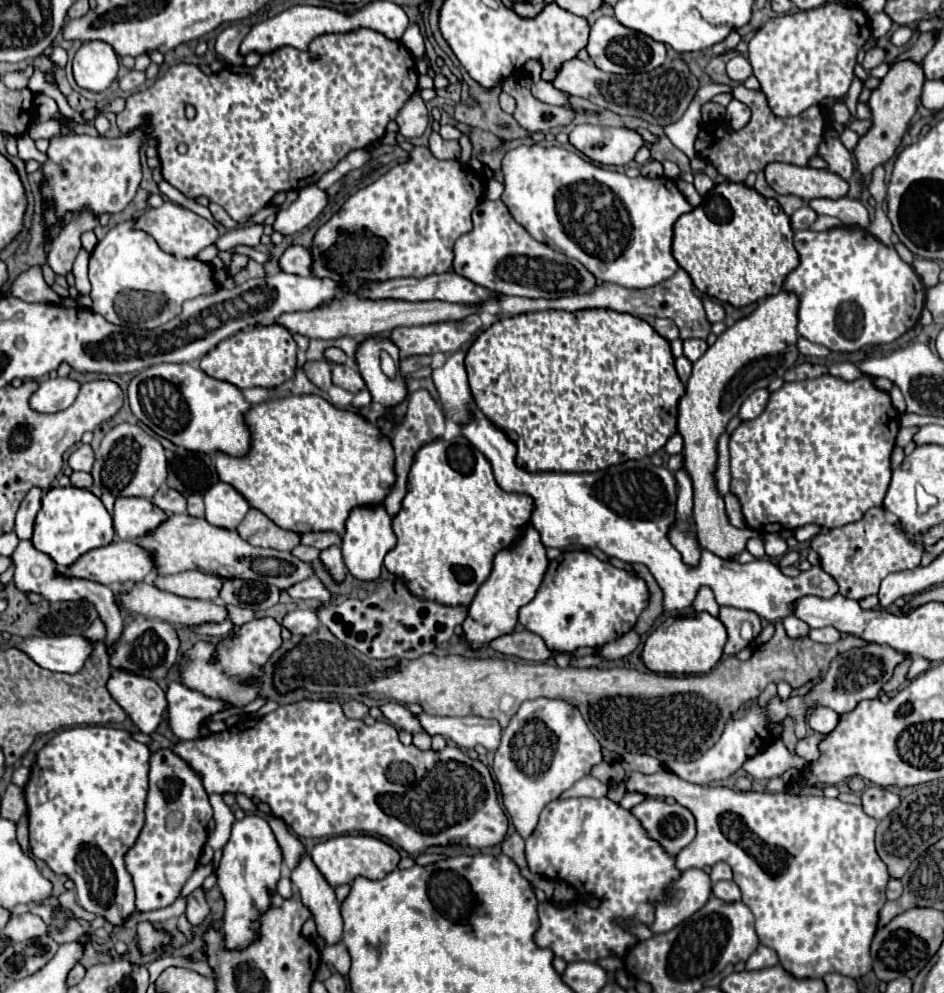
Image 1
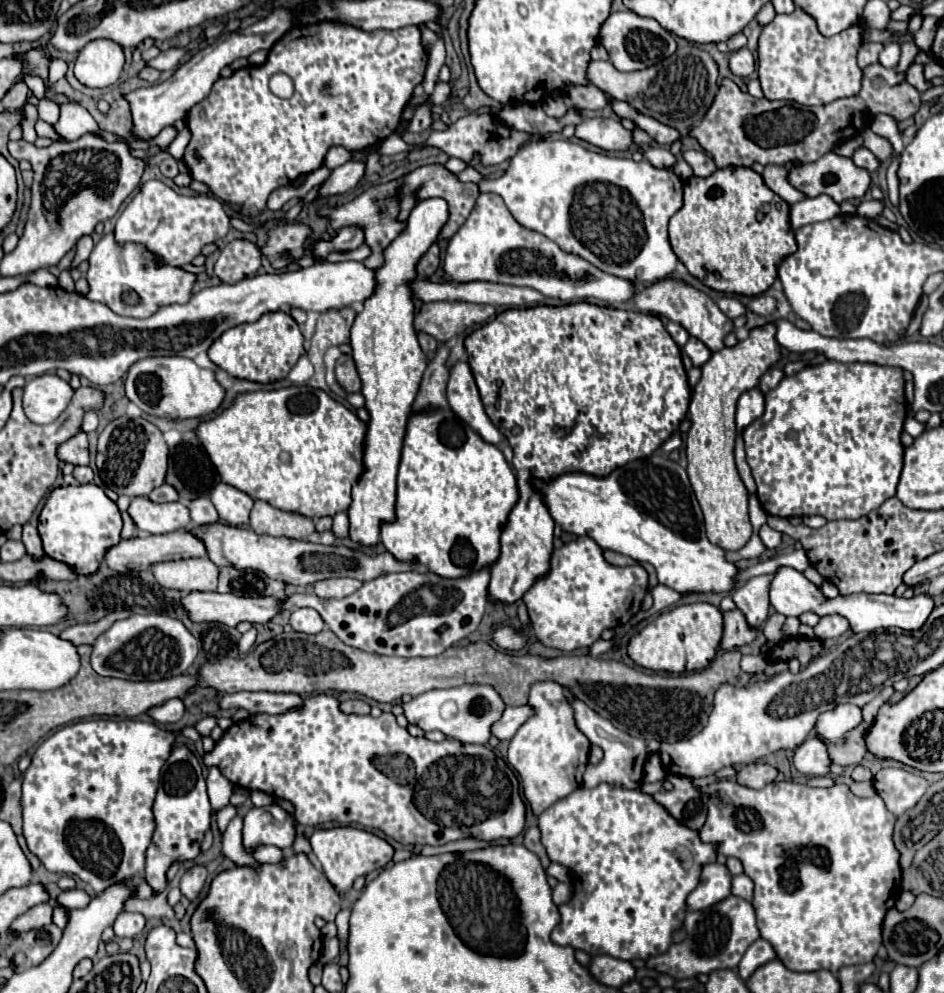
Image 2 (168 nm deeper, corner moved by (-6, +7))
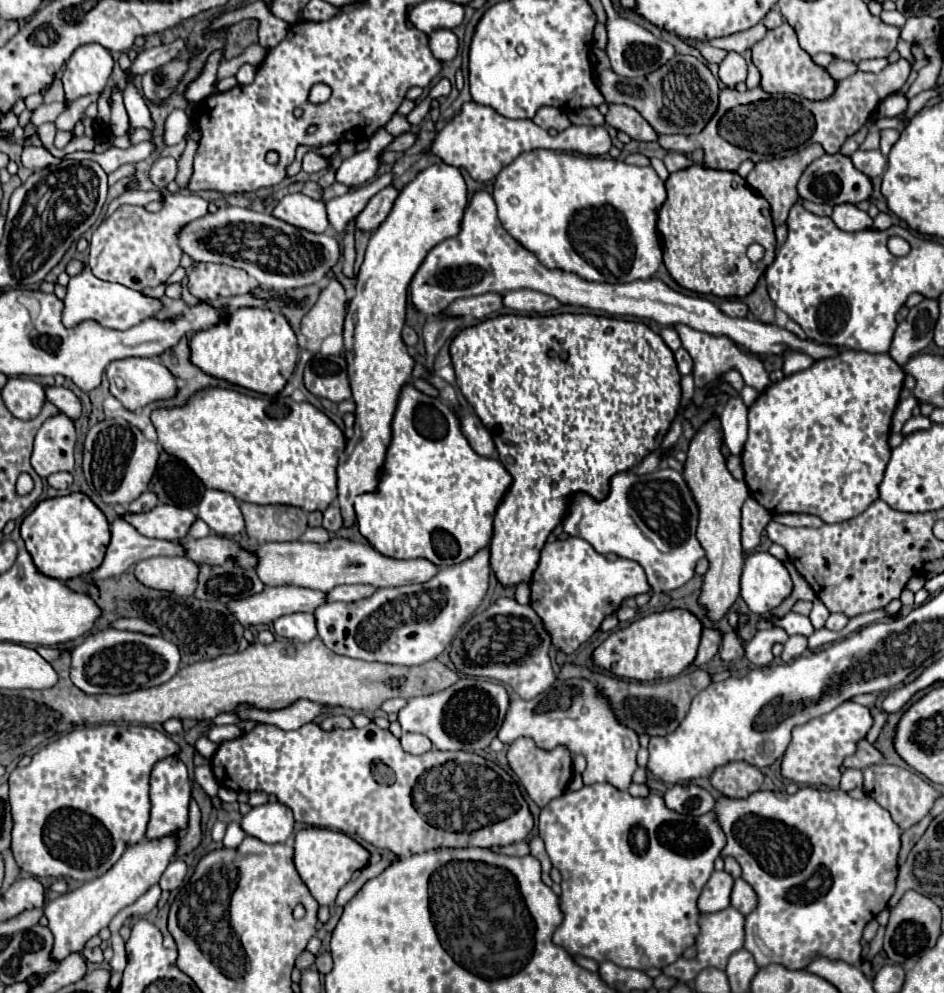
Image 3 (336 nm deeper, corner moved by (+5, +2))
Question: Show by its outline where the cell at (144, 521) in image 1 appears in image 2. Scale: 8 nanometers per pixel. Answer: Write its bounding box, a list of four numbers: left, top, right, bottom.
[127,496,191,534]

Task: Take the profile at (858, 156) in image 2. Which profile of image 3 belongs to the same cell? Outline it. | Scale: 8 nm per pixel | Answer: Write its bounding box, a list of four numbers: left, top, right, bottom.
[852,149,886,177]

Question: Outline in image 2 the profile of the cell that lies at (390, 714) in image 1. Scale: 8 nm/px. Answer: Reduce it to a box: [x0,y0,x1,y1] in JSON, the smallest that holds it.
[403,684,503,744]

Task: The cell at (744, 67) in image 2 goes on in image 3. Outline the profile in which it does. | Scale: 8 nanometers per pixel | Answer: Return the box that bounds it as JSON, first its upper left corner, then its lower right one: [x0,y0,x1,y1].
[718,53,746,87]

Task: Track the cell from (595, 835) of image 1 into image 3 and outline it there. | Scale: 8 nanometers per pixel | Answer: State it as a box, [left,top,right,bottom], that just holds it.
[540,783,726,971]

